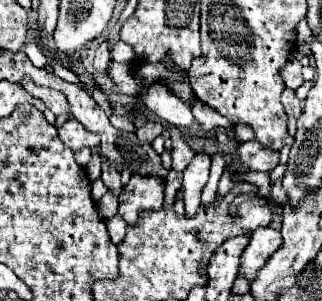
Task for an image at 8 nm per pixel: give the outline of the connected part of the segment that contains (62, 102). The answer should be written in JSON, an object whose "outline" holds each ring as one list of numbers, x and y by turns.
{"outline":[[22,78,20,84,22,84,22,88,24,88,30,96,40,98,40,100,46,104,46,108,50,108,56,116,58,116,58,114,64,114,64,112,70,112,70,106,68,106,66,96,64,96,62,92,52,90,52,88,46,88,46,86,36,86,30,78]]}

